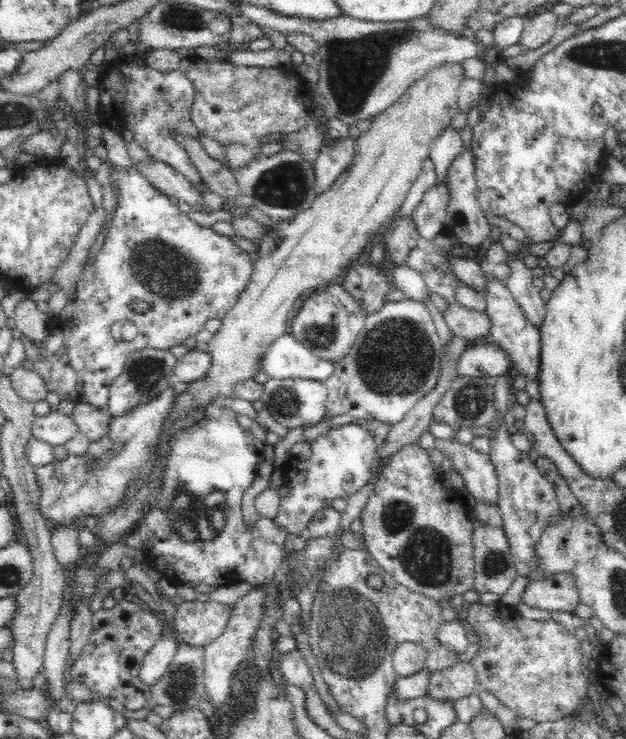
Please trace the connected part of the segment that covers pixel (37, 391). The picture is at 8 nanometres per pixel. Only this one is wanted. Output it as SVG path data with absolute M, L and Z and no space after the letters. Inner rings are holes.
M18 367L9 370L8 373L11 387L20 397L36 403L38 400L46 398L48 387L42 377L42 373L36 369Z

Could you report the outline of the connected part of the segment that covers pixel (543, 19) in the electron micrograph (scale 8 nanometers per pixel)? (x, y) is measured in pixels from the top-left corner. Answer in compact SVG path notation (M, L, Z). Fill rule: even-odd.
M550 9L540 14L531 13L525 19L520 43L530 50L540 48L554 36L558 27L558 15Z

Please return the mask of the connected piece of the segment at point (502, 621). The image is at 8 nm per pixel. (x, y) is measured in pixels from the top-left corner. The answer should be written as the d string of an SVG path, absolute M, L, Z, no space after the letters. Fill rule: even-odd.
M478 601L467 604L466 608L468 611L467 622L472 626L474 632L478 634L479 643L481 644L479 655L474 660L470 660L470 663L474 665L478 672L480 682L479 690L490 690L490 692L493 692L494 696L496 696L504 706L510 708L513 712L516 712L522 719L530 719L536 723L566 719L574 714L574 712L583 704L584 700L587 698L587 690L590 689L589 680L592 680L593 677L584 673L584 668L582 668L582 666L584 666L584 664L582 664L584 652L582 651L581 642L576 639L574 632L566 630L562 624L552 618L548 620L526 619L520 612L518 612L518 610L516 610L516 608L506 606L500 601L496 601L492 604L482 604Z

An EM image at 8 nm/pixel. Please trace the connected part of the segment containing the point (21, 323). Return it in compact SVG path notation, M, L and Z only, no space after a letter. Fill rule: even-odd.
M32 299L18 302L14 319L18 331L36 345L42 345L48 339L47 313L38 311Z

